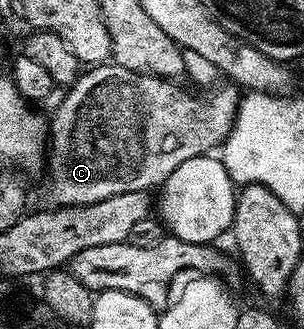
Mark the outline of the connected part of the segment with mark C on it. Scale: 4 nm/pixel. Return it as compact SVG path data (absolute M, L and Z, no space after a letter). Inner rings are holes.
M103 63L87 68L78 80L66 89L66 98L60 103L58 109L52 113L48 121L48 160L44 165L44 170L46 169L46 197L50 200L47 202L54 207L87 205L88 203L96 203L100 199L108 199L112 195L120 195L124 191L140 191L141 189L150 191L153 190L153 185L161 187L165 183L166 177L172 175L172 171L176 171L176 167L180 167L180 163L184 163L184 159L200 157L217 150L234 126L234 117L238 114L240 100L239 90L234 87L226 87L230 89L218 87L202 96L206 98L202 98L185 93L178 85L181 84L170 79L128 71L124 67L113 63Z

